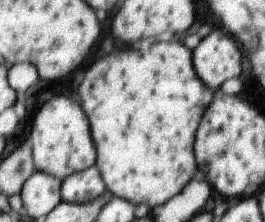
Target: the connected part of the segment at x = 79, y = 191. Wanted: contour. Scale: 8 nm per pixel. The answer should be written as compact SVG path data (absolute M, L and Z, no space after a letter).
M95 165L61 179L61 200L78 204L96 201L105 194L105 183Z

